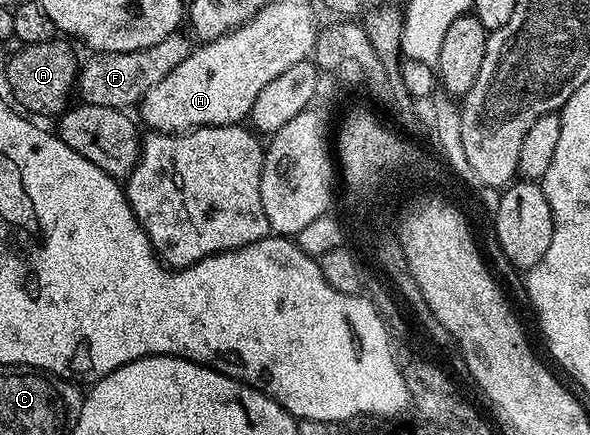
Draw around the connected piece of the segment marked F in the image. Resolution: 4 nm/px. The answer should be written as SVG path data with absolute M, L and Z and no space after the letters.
M177 33L170 37L162 37L158 45L150 45L146 49L138 49L130 53L101 51L89 54L89 59L85 58L80 64L78 95L81 96L79 98L83 102L103 107L135 108L140 100L146 97L146 93L150 93L150 89L158 85L158 81L174 73L174 69L178 69L178 65L182 65L182 61L186 61L188 54L194 50L193 44L188 44L189 36L185 35Z

